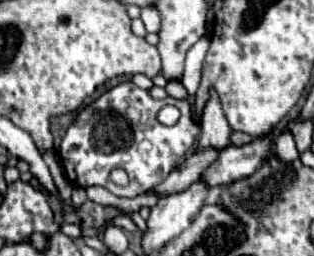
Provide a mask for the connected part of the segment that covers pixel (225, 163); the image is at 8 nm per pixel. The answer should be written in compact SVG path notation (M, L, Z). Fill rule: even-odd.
M267 131L261 137L253 137L251 143L241 147L225 147L219 151L219 157L203 171L201 183L207 187L217 185L229 185L233 181L239 181L241 177L249 177L253 173L263 157L275 149L275 135L273 131Z

